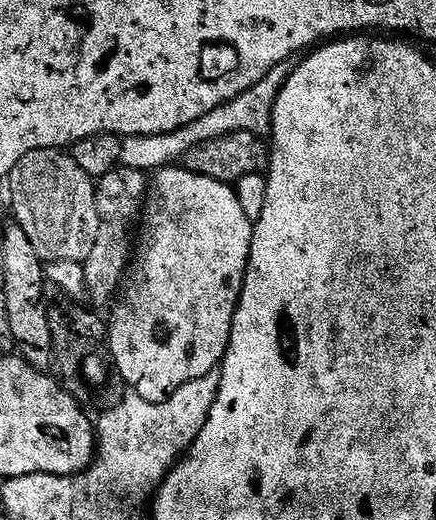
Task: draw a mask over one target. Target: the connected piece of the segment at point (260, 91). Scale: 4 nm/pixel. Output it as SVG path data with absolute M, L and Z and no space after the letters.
M284 66L273 67L259 82L243 94L224 103L221 107L209 111L203 117L191 121L185 127L175 129L166 135L131 135L121 139L120 166L128 170L154 171L176 164L196 143L209 141L232 131L251 131L265 133L271 127L273 102L285 83L287 71Z

